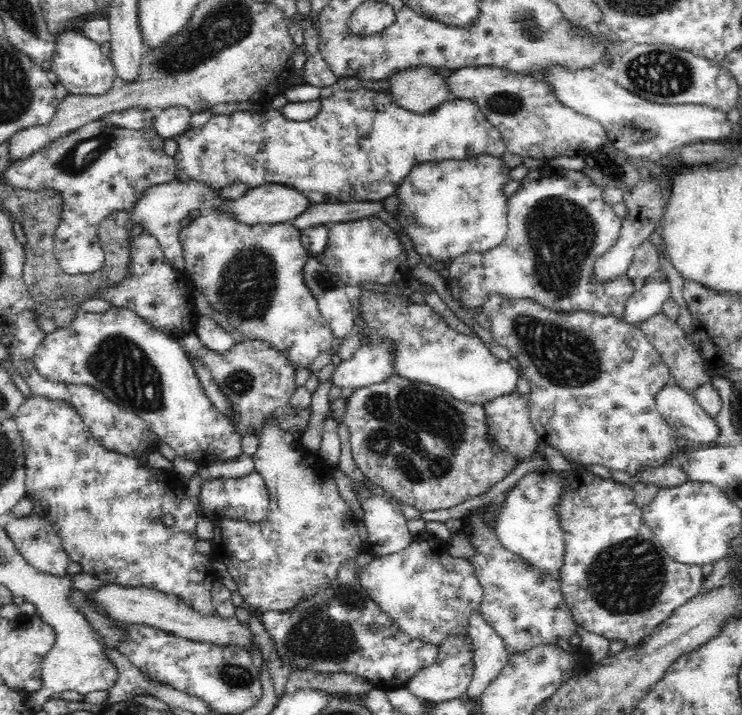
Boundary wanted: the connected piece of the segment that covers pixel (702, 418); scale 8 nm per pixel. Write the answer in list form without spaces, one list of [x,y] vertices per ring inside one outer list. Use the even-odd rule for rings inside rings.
[[[670,382],[656,400],[658,412],[675,428],[684,440],[711,444],[720,438],[720,427],[694,398],[677,384]]]

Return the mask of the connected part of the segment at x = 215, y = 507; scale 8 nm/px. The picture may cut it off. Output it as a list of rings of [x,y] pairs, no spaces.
[[[254,471],[248,476],[238,479],[202,480],[200,487],[200,507],[196,508],[196,511],[198,511],[198,516],[207,517],[214,525],[220,519],[260,522],[268,514],[270,508],[269,488],[259,472]]]

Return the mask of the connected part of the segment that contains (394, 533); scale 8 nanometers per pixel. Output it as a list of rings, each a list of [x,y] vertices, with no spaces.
[[[365,478],[363,483],[351,479],[351,483],[353,483],[352,490],[354,490],[363,508],[363,518],[360,522],[364,523],[367,528],[367,547],[376,551],[377,557],[384,556],[387,553],[397,553],[406,548],[411,543],[413,536],[408,531],[407,519],[402,514],[398,500],[369,479]]]

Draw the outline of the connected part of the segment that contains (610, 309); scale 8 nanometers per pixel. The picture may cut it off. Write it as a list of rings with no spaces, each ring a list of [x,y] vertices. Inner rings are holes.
[[[544,164],[537,167],[536,170],[530,170],[530,173],[521,180],[521,186],[517,192],[509,196],[507,221],[508,230],[506,238],[497,248],[492,248],[488,252],[482,252],[478,255],[470,253],[463,253],[458,256],[456,260],[450,261],[449,276],[446,279],[447,287],[453,297],[464,297],[464,303],[470,308],[481,308],[483,298],[488,293],[500,293],[505,297],[514,297],[514,299],[532,299],[535,303],[541,304],[550,311],[556,312],[590,312],[594,315],[613,316],[616,320],[625,320],[625,304],[628,302],[632,292],[635,288],[633,282],[628,278],[627,274],[623,272],[614,280],[609,280],[608,283],[598,281],[594,274],[594,264],[600,256],[603,256],[610,246],[614,246],[615,240],[618,238],[621,229],[621,218],[614,213],[612,204],[608,204],[603,197],[603,186],[598,186],[592,181],[592,177],[585,174],[584,171],[564,170],[562,167],[552,167],[549,164]]]

